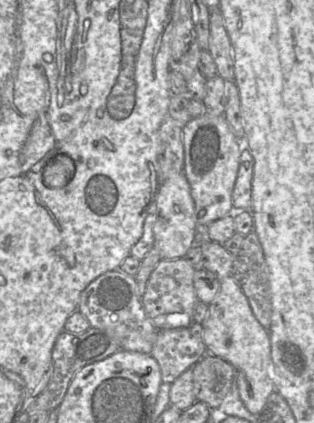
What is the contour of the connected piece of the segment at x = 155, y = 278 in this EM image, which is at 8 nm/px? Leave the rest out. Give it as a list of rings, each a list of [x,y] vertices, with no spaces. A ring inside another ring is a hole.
[[[184,258],[161,259],[152,271],[142,296],[142,304],[147,317],[158,330],[171,329],[167,316],[172,313],[184,313],[194,321],[194,309],[198,302],[195,293],[193,278],[195,268]]]

